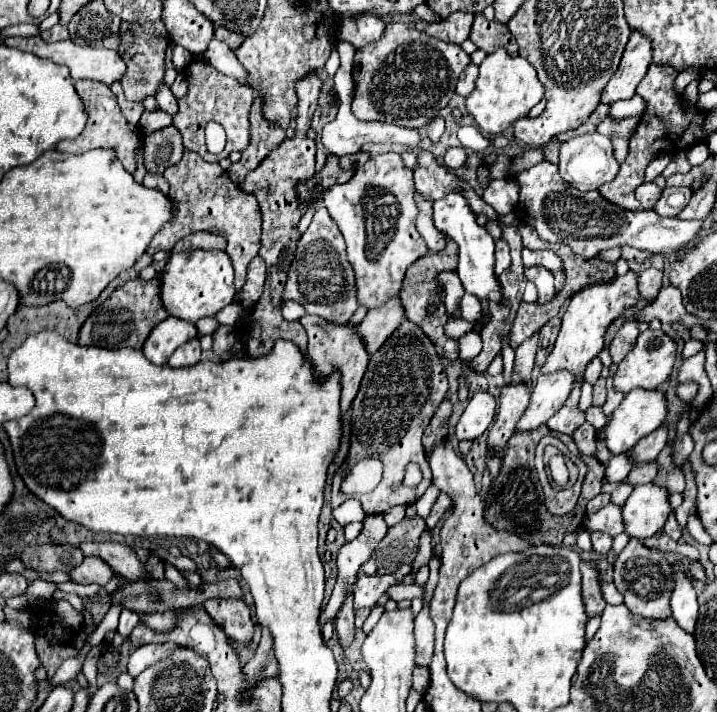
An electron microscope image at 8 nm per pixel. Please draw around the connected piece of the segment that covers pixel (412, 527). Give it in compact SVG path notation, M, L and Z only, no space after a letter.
M420 516L404 518L392 526L386 538L378 544L372 558L362 566L362 572L368 576L394 574L402 564L412 564L418 554L420 534L426 530L426 522Z

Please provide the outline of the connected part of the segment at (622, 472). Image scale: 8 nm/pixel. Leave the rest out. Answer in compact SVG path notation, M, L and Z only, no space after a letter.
M618 454L612 456L608 466L606 466L606 480L610 482L622 482L628 472L632 470L632 462L630 462L630 454Z

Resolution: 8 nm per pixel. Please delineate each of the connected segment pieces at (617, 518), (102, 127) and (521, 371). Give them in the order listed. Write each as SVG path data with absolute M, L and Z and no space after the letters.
M608 504L602 510L588 514L584 518L584 526L590 532L608 532L610 536L616 536L624 532L624 522L622 522L622 506Z
M78 80L76 82L76 92L80 94L80 98L84 100L84 106L88 110L88 124L86 124L86 128L82 130L82 134L78 138L58 142L56 150L70 152L70 154L80 154L80 152L86 152L86 150L92 150L92 148L114 148L116 156L122 160L124 168L134 172L136 170L134 150L138 148L140 132L134 124L128 124L126 118L122 116L120 106L114 98L114 94L110 92L110 86L106 86L102 82L94 82L94 80Z
M532 336L528 340L524 340L518 348L516 348L516 360L514 360L514 378L518 382L530 382L530 374L534 368L534 354L536 354L536 346L538 346L538 338Z

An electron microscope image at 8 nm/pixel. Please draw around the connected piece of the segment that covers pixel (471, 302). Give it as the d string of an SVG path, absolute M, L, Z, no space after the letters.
M464 296L462 302L460 302L460 312L462 312L462 320L472 322L478 328L484 326L484 322L482 322L482 306L480 306L478 298Z

